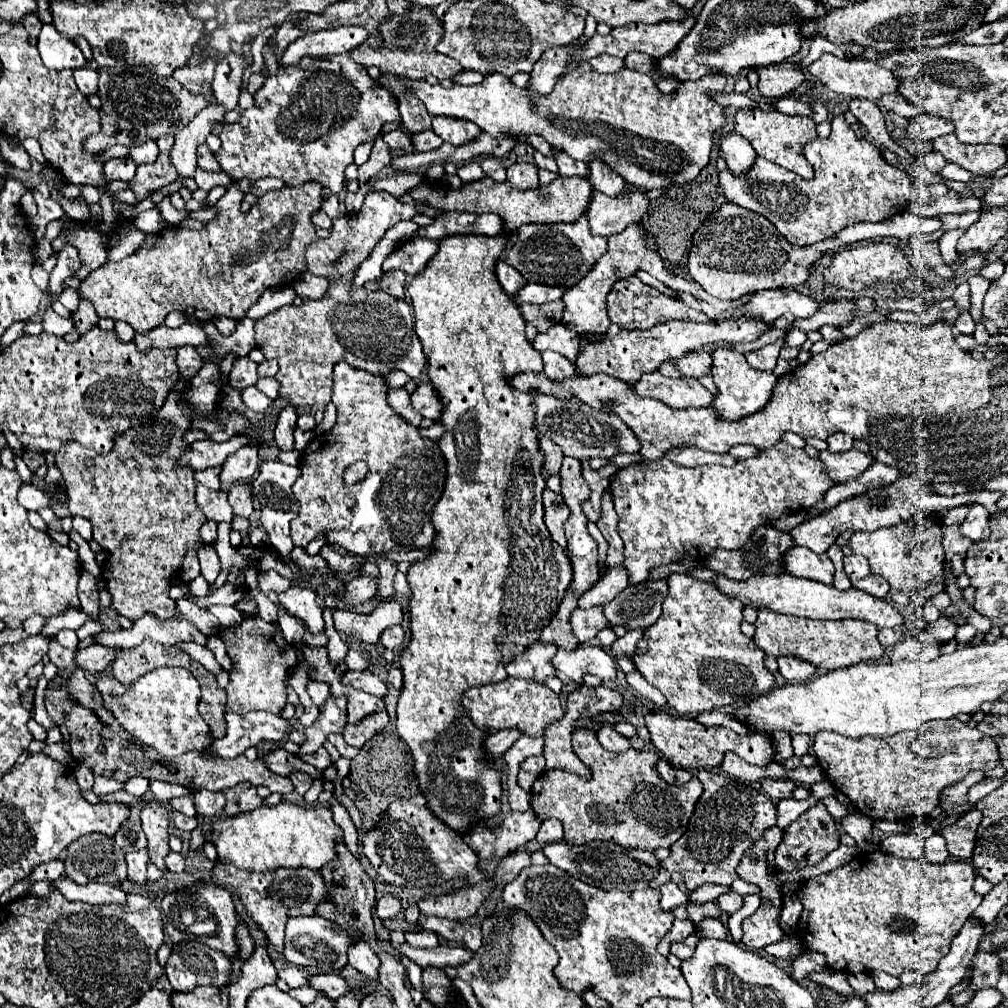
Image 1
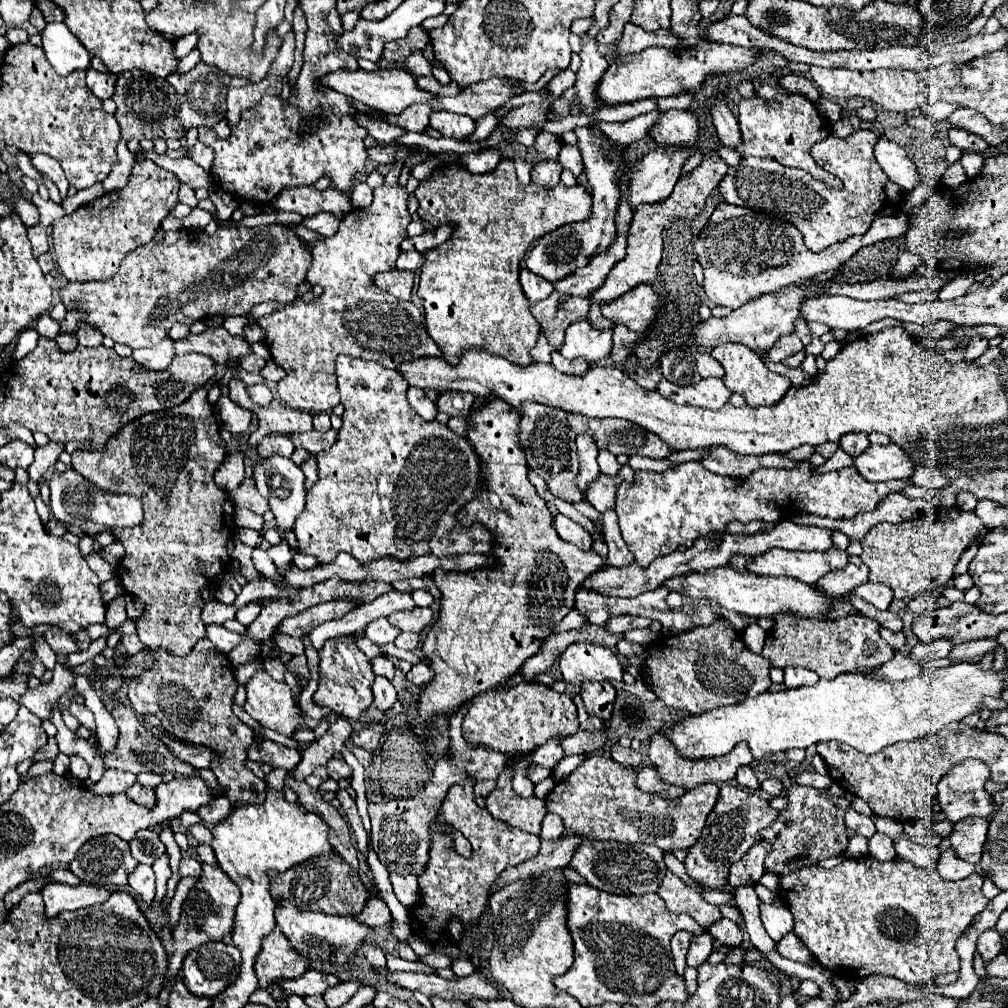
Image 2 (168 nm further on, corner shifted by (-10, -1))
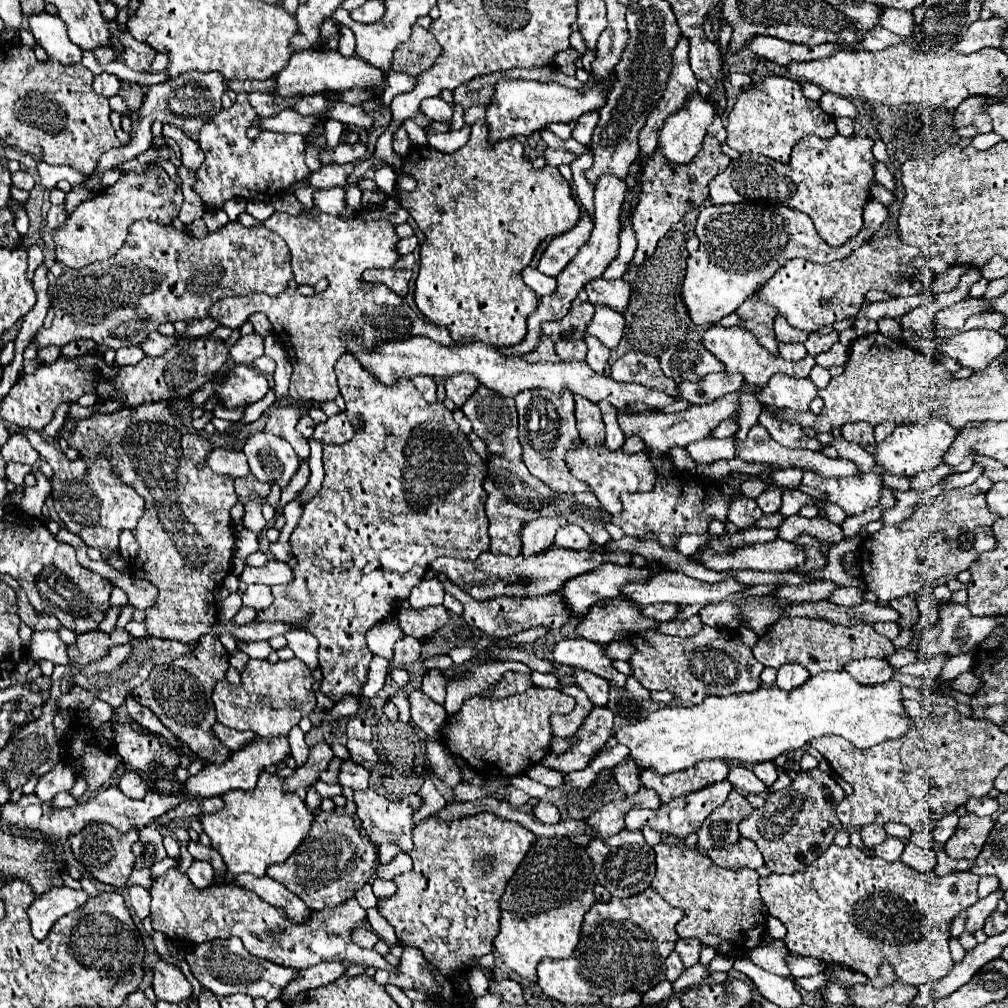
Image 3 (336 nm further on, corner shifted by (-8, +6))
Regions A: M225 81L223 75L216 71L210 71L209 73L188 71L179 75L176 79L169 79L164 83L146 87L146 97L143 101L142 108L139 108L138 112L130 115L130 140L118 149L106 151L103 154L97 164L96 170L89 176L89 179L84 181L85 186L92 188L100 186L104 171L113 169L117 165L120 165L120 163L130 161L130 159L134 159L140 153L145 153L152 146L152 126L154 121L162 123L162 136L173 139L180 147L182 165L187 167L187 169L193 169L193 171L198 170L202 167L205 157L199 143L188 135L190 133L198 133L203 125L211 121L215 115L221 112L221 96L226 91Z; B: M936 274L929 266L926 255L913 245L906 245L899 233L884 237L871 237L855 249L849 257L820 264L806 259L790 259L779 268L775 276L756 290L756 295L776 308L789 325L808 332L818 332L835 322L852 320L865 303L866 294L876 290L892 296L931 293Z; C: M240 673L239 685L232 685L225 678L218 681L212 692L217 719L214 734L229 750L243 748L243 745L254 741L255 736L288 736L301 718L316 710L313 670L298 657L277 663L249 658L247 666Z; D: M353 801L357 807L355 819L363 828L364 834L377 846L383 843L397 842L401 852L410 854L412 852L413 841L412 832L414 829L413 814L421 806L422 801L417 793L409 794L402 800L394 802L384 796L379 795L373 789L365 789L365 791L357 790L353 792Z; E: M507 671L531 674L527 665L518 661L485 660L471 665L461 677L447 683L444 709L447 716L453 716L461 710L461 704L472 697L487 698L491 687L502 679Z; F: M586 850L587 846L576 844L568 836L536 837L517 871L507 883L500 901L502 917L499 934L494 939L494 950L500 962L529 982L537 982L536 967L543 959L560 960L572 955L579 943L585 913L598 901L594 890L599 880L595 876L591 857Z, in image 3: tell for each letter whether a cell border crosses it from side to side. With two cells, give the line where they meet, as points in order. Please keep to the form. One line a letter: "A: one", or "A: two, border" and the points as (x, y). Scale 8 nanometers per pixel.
A: two, border (162, 124), (172, 124), (188, 134)
B: one
C: two, border (217, 722), (242, 730), (250, 730), (256, 735)
D: one
E: one
F: one

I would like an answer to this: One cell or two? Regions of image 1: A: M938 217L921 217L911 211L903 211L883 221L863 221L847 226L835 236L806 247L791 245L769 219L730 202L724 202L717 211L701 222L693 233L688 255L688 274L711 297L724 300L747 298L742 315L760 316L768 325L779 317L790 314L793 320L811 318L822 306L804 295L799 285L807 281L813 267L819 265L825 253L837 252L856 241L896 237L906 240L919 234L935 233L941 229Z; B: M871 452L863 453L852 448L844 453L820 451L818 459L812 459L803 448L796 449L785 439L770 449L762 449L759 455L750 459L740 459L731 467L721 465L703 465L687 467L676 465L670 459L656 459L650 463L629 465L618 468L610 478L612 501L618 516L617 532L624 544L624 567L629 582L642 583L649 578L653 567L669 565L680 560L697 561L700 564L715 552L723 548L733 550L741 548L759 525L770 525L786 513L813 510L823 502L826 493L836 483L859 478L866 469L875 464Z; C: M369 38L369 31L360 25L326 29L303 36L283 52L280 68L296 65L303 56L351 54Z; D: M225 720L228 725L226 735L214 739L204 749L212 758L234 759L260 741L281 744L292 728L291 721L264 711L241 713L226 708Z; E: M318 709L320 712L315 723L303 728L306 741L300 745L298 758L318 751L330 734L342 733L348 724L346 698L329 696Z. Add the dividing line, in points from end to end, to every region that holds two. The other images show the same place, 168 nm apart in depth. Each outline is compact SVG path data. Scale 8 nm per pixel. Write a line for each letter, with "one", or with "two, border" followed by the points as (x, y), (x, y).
A: two, border (798, 289), (795, 287), (761, 289), (753, 291), (746, 297)
B: two, border (818, 458), (827, 471), (835, 483)
C: one
D: one
E: one

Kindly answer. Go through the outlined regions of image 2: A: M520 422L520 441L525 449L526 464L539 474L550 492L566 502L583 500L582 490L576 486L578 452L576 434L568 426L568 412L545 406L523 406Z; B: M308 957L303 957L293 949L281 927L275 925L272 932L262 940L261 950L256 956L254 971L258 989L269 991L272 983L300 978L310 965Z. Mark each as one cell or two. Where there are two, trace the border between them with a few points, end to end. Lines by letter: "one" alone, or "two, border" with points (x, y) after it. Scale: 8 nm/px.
A: one
B: one

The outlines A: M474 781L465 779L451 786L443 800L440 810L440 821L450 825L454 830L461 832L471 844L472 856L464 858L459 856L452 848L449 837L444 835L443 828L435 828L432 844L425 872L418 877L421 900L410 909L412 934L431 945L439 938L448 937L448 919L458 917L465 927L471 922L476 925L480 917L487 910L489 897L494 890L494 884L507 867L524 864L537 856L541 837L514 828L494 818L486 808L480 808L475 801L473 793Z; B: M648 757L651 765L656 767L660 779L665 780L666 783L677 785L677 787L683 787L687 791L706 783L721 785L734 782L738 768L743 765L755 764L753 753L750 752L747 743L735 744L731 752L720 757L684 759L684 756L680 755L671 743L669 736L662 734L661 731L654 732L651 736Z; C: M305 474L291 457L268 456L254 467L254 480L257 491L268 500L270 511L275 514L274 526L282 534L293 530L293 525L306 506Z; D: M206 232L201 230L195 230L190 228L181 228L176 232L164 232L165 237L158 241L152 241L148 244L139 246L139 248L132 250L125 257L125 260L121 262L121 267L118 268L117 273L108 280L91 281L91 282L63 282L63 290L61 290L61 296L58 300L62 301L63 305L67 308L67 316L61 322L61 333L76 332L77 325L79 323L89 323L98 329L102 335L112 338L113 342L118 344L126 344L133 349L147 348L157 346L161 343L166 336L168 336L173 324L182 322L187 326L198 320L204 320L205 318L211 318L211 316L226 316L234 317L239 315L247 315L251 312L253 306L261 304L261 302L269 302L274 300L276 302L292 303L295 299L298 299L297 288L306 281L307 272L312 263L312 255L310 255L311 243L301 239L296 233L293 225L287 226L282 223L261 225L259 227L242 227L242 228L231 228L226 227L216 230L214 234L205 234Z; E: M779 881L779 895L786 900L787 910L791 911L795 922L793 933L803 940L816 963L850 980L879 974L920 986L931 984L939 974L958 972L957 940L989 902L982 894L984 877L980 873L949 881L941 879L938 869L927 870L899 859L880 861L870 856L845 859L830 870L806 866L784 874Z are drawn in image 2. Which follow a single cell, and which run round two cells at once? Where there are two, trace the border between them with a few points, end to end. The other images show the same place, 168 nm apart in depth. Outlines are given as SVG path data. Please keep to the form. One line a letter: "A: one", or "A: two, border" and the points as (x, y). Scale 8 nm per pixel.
A: one
B: one
C: one
D: one
E: one

